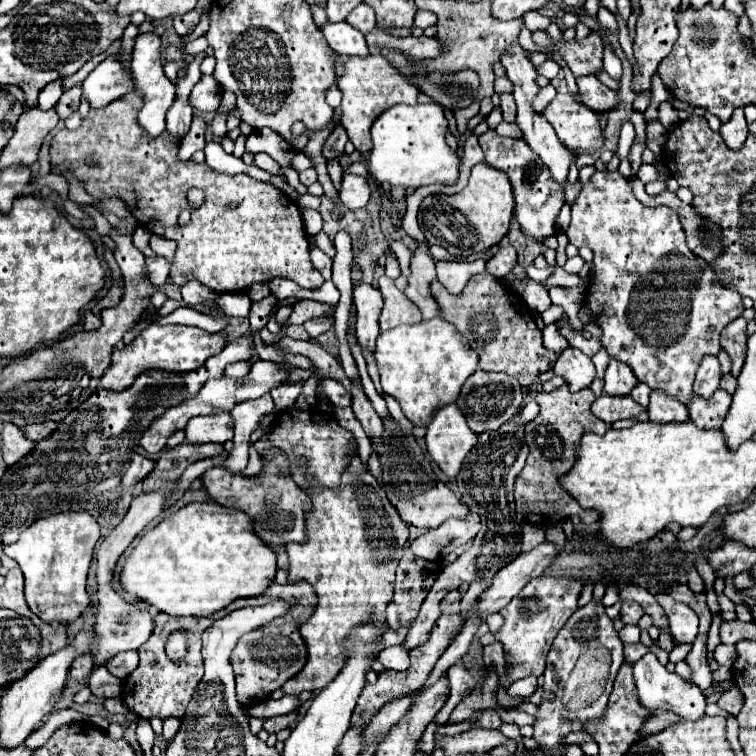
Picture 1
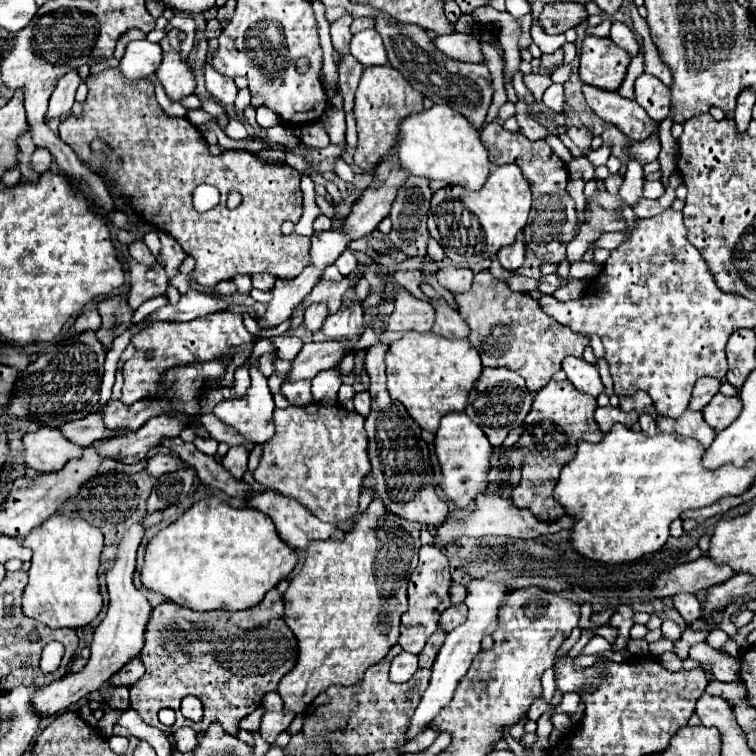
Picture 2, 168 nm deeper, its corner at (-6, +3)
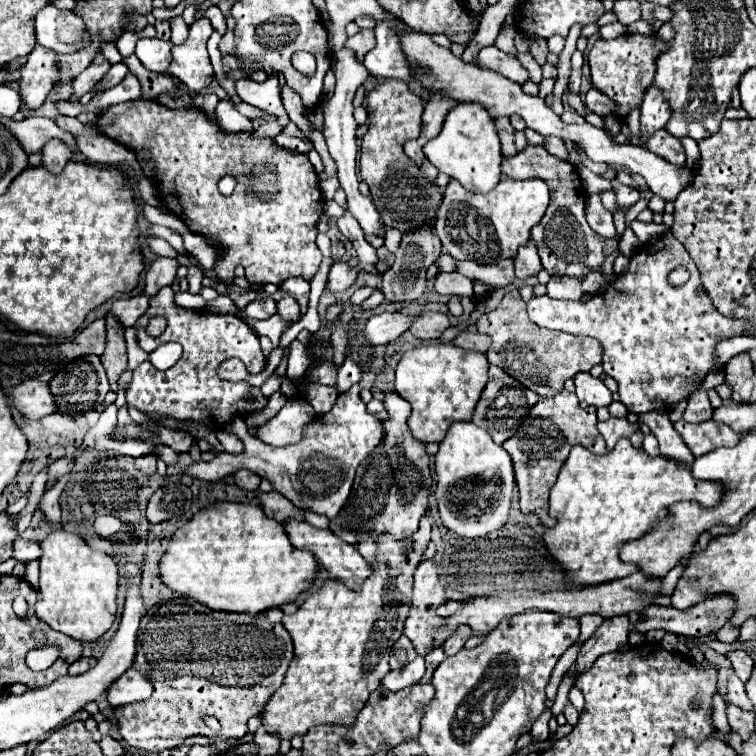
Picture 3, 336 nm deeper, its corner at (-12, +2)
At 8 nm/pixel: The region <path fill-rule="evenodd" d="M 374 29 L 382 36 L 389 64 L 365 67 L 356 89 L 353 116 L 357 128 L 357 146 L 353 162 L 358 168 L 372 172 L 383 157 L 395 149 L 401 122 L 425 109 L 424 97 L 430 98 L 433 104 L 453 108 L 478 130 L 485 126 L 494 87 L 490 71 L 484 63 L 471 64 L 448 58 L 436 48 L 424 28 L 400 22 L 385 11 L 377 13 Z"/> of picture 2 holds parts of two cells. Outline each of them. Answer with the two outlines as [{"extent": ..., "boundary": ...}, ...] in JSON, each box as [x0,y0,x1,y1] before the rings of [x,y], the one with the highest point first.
[{"extent":[374,11,494,130],"boundary":[[[379,11],[374,29],[382,36],[391,68],[398,69],[411,88],[430,98],[433,104],[453,108],[465,116],[478,130],[485,126],[485,119],[494,95],[490,71],[482,64],[471,64],[448,58],[436,48],[426,30],[417,24],[396,20],[388,12]]]},{"extent":[353,63,425,171],"boundary":[[[390,63],[378,67],[365,67],[353,102],[353,116],[357,128],[354,164],[362,171],[375,170],[383,157],[395,149],[401,122],[425,109],[423,99],[422,94],[411,88],[398,69],[391,68]]]}]

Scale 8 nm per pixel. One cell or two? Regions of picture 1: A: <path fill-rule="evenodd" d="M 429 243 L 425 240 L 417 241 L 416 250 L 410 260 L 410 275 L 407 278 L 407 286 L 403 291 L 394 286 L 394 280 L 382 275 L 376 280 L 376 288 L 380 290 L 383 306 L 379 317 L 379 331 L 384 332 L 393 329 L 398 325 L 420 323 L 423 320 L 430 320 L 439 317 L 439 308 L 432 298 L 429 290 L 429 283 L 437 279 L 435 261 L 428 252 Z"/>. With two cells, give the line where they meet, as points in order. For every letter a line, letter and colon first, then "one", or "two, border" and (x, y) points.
A: two, border (403, 291), (416, 305), (423, 319)

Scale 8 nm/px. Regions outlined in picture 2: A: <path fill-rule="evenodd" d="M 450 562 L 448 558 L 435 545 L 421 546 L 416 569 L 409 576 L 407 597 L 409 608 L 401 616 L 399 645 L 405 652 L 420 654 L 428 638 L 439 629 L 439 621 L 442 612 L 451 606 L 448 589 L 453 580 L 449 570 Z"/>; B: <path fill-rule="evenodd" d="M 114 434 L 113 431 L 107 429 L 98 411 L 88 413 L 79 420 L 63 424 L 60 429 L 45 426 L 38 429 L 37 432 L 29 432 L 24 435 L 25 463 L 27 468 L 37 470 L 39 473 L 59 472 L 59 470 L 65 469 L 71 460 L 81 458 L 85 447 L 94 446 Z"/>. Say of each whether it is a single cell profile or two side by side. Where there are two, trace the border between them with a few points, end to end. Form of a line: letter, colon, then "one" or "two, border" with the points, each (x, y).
A: one
B: two, border (59, 429), (67, 439), (84, 447)

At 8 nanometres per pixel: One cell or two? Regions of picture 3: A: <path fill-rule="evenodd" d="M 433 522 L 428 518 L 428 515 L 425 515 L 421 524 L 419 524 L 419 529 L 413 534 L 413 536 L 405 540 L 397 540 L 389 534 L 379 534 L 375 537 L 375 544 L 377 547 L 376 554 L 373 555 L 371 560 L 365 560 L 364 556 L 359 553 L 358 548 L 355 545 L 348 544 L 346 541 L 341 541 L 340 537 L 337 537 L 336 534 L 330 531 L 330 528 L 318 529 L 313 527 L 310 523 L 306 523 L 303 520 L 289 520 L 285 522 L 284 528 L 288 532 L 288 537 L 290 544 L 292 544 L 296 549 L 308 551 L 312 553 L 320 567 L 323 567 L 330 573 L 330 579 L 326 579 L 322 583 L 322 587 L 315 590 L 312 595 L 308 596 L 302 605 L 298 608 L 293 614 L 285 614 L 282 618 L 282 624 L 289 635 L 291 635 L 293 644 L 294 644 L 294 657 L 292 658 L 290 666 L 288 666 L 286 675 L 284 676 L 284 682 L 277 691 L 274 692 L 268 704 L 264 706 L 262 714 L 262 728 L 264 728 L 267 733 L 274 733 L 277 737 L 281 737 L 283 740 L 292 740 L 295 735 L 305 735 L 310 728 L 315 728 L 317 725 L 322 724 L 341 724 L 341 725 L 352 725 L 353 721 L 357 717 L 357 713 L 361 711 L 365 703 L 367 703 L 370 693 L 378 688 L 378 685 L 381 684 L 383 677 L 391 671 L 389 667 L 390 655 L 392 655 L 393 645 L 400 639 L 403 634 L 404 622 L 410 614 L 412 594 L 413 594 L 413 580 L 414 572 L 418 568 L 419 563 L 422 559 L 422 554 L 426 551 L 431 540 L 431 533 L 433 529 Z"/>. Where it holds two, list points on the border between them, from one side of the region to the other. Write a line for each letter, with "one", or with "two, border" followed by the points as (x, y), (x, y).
A: two, border (367, 560), (370, 572), (357, 589), (349, 588), (335, 577), (331, 578)

